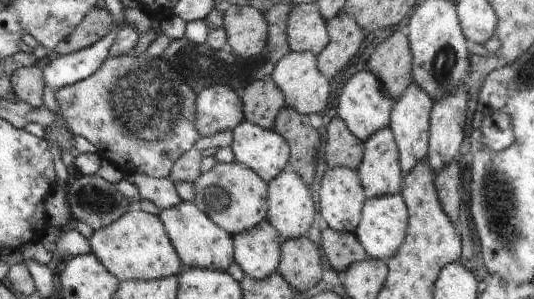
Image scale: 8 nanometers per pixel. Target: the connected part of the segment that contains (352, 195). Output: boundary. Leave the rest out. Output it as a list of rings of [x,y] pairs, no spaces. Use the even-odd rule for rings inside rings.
[[[336,166],[325,172],[319,189],[319,208],[329,228],[355,233],[366,199],[358,171]]]

